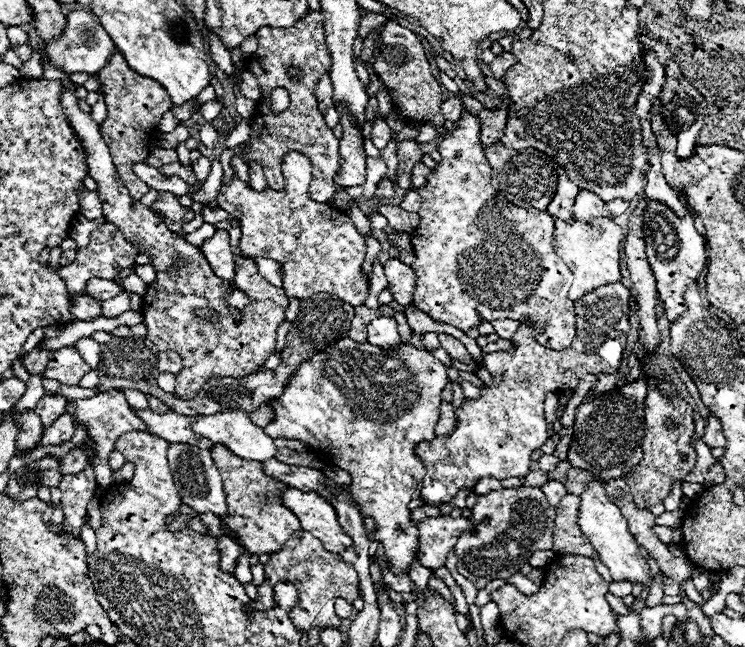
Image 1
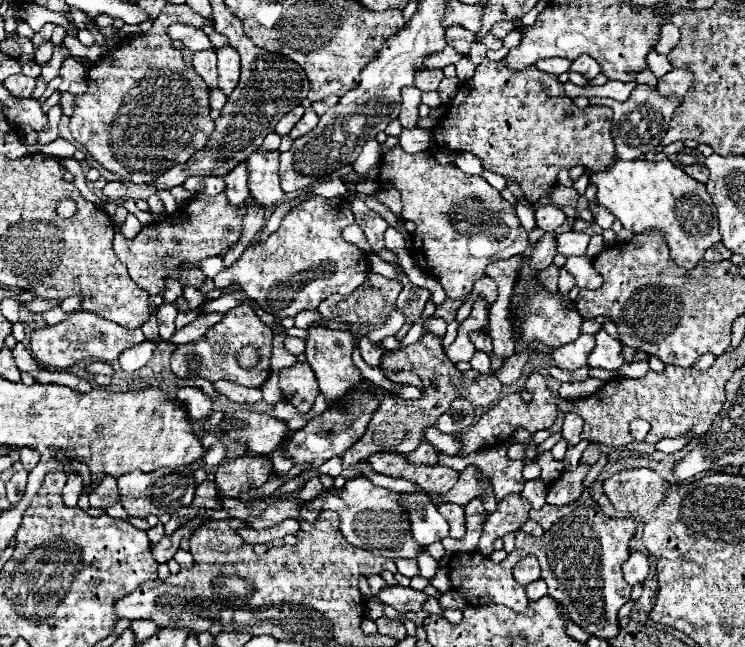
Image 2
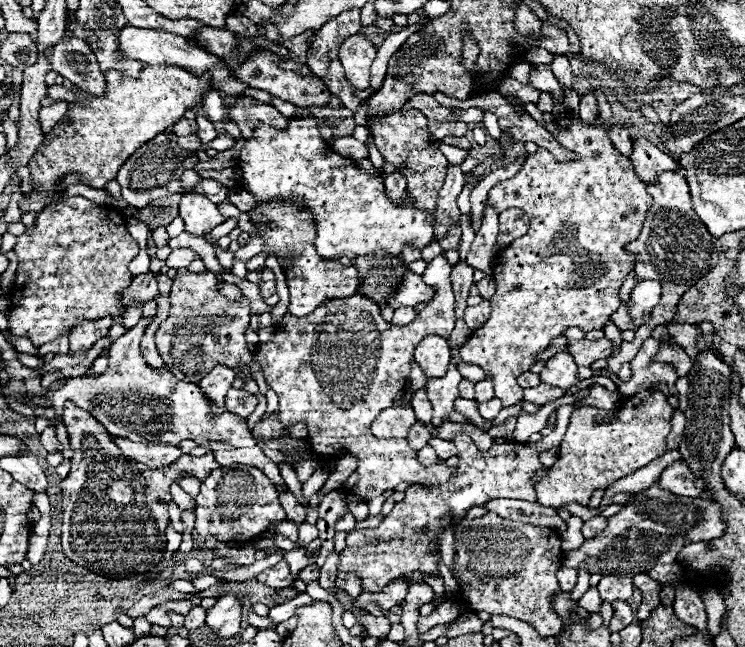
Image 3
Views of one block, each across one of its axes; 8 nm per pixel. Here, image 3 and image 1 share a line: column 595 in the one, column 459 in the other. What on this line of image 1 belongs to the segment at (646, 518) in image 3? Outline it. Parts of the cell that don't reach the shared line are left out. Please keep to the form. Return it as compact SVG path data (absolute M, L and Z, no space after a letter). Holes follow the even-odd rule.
M532 486L502 488L478 496L470 522L474 528L458 538L454 552L458 556L458 572L478 590L494 578L510 578L530 560L536 550L552 550L552 528L556 512L550 508L544 492Z

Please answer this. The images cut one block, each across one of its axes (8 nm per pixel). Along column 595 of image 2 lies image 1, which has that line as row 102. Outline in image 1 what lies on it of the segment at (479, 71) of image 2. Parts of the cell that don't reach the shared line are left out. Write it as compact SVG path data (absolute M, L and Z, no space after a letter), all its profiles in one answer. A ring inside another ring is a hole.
M120 52L114 54L114 60L110 60L110 64L106 64L106 68L102 68L98 72L100 76L100 84L104 90L104 100L108 106L108 116L100 126L102 138L106 142L106 146L110 148L116 172L122 180L122 184L126 184L126 190L130 192L130 196L134 196L134 200L140 200L150 186L144 184L134 172L132 172L132 164L134 162L146 162L146 158L150 156L148 146L156 144L156 124L160 122L162 114L168 112L174 104L168 98L166 90L156 82L150 80L146 76L138 76L124 60L124 56Z

